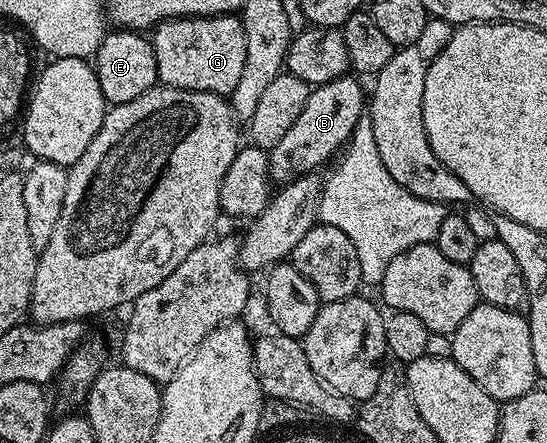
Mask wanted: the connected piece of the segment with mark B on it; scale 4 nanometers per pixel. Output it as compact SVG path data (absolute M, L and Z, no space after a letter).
M345 74L334 82L321 84L309 91L306 106L302 114L298 114L294 126L286 130L286 138L282 138L282 142L275 144L268 152L268 169L277 185L290 184L300 176L320 170L316 168L322 167L328 159L331 161L352 139L356 123L366 112L366 88L359 82L355 75Z

